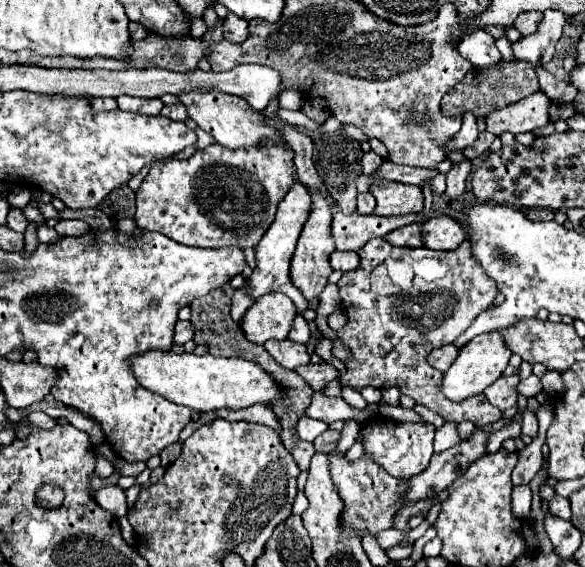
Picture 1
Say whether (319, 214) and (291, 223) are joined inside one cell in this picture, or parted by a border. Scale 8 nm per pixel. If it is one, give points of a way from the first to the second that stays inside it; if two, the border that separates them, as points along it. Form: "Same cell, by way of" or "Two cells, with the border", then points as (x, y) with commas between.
Two cells, with the border (307, 186), (307, 190), (310, 191), (311, 195), (311, 209), (309, 210), (307, 221), (301, 230), (295, 253), (291, 258), (291, 278)

